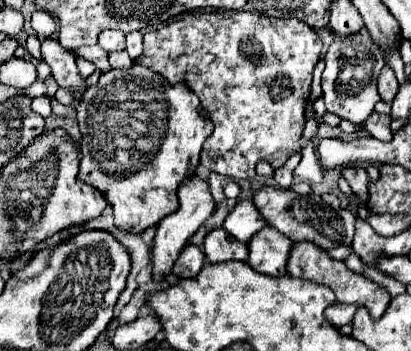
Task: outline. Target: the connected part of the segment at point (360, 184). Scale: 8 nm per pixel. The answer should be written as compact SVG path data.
M349 166L349 168L343 168L341 174L345 176L345 180L349 182L351 190L355 192L355 196L359 198L359 207L357 209L357 216L362 220L366 220L367 209L367 184L369 184L369 176L367 176L367 170L363 166Z

